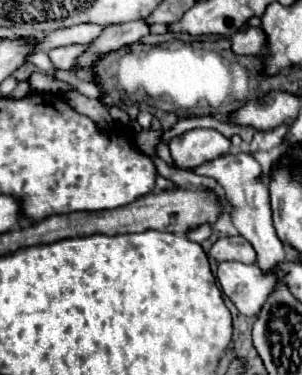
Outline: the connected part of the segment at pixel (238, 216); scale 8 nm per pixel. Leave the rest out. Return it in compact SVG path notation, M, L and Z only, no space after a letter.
M248 152L226 154L226 156L220 156L220 158L212 160L212 162L200 164L198 168L194 168L194 172L198 176L212 176L220 182L220 186L226 194L226 202L230 204L232 222L238 228L238 232L254 246L254 250L258 254L258 266L264 272L272 270L278 262L286 260L282 242L280 242L280 238L274 230L274 224L272 224L268 186L266 186L266 180L262 180L262 168L260 168L258 160L252 154L248 154Z

